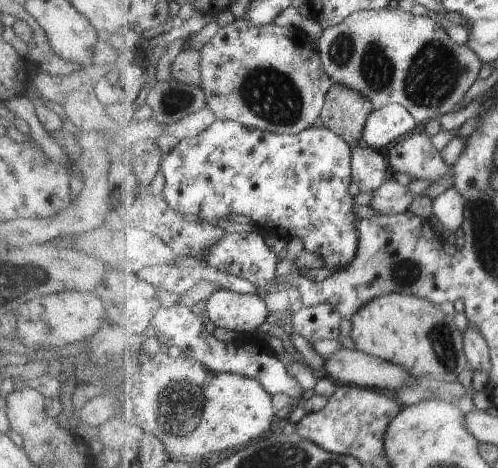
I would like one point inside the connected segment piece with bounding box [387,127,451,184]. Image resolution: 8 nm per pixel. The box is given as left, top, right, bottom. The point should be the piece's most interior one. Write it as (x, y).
(415, 156)

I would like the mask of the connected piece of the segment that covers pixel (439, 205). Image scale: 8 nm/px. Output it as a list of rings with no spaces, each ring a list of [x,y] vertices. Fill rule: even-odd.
[[[451,187],[432,200],[432,212],[446,230],[459,230],[466,222],[466,198]]]

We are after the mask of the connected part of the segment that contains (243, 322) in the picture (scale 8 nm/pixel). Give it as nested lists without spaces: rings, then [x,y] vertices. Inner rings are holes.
[[[220,288],[205,302],[205,315],[219,328],[255,336],[267,322],[269,310],[259,294]]]

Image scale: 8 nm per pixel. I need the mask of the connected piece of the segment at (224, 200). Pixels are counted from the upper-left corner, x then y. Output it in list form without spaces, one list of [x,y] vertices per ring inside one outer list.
[[[216,119],[207,130],[204,130],[194,137],[183,139],[169,154],[163,156],[160,163],[160,172],[163,173],[166,178],[163,193],[173,210],[187,216],[189,216],[189,214],[195,214],[199,219],[209,222],[215,222],[215,220],[218,219],[223,220],[231,215],[248,216],[256,229],[259,228],[260,231],[265,232],[270,239],[277,236],[283,236],[283,238],[285,238],[285,234],[288,234],[291,239],[301,237],[306,246],[305,250],[320,254],[320,258],[323,260],[323,266],[332,271],[345,269],[355,260],[358,253],[358,230],[356,227],[358,216],[354,213],[356,202],[354,201],[355,196],[349,194],[349,184],[351,184],[354,174],[352,170],[352,154],[351,144],[344,138],[341,138],[335,131],[325,126],[320,128],[309,127],[296,135],[278,135],[277,133],[268,133],[267,131],[260,131],[259,129],[247,128],[237,121],[222,121]]]

